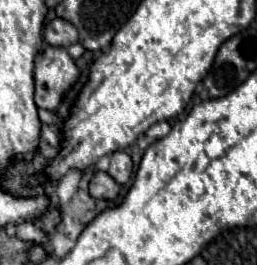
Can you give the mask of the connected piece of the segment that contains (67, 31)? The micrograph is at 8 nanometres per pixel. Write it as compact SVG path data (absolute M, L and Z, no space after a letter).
M56 17L46 25L44 41L52 47L70 47L72 43L78 43L78 31L68 21Z

